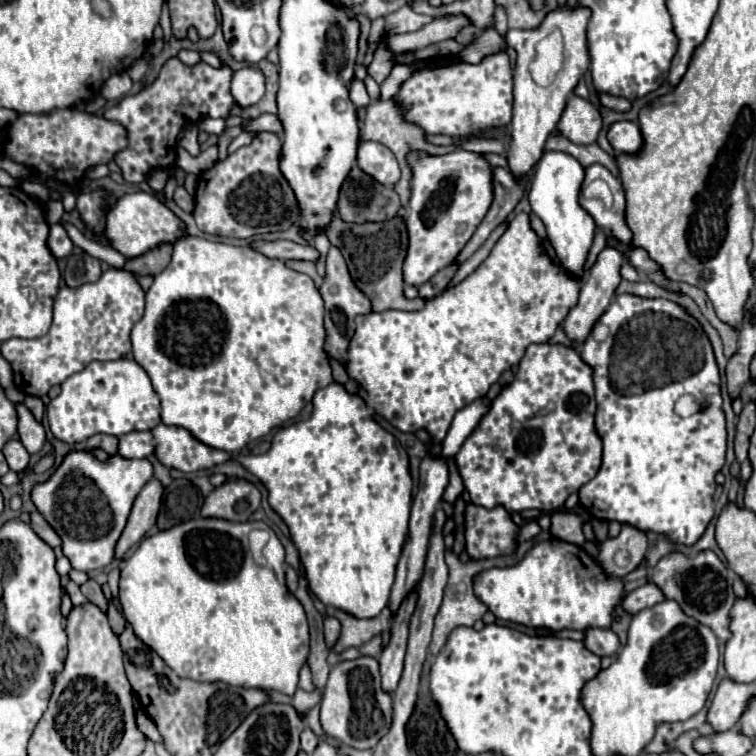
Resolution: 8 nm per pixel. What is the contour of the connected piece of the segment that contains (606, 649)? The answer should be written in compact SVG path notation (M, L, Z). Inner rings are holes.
M587 627L585 631L585 639L583 645L593 651L595 655L603 657L603 655L615 655L619 649L619 639L611 629L601 629L601 627Z

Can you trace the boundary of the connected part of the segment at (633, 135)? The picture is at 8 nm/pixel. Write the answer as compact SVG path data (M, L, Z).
M617 121L609 127L607 139L617 153L637 153L643 145L639 125L633 121Z

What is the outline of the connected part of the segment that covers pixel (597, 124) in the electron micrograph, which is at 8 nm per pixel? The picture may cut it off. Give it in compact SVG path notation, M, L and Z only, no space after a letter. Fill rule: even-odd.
M571 95L567 99L567 107L561 115L561 121L557 123L559 135L569 139L571 143L593 143L601 129L601 115L597 107L581 99L577 95Z

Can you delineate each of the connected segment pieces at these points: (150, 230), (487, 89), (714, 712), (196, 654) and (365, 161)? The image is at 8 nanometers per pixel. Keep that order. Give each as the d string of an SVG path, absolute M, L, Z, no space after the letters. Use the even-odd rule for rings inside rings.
M143 191L119 197L117 203L107 211L105 227L103 227L103 235L109 241L109 245L127 259L137 257L157 247L159 243L173 243L177 235L181 235L183 231L185 231L185 225L181 223L181 219L177 219L175 213L155 195L149 195Z
M505 51L487 55L477 65L467 61L431 63L427 59L415 59L411 67L415 67L413 75L401 83L393 97L407 123L419 125L425 133L465 139L509 125L513 111L513 69Z
M723 679L713 695L713 703L707 713L707 723L713 727L713 733L725 733L733 729L753 693L755 685Z
M199 517L199 519L191 519L185 523L179 523L177 527L171 527L167 531L159 531L153 537L145 537L139 547L135 549L135 553L125 561L123 569L121 569L121 581L119 581L119 601L123 607L123 615L129 621L129 625L133 627L133 633L147 645L151 647L177 675L187 677L187 679L195 679L195 681L223 681L229 685L237 685L237 687L255 687L255 689L277 689L281 693L293 695L297 689L297 679L299 679L299 669L307 659L309 653L309 627L307 627L307 617L305 611L301 607L301 603L289 593L287 585L285 585L285 567L275 561L271 565L259 567L255 565L251 553L249 553L249 529L269 529L263 521L247 521L247 523L235 523L235 521L227 521L227 519L215 519L215 517Z
M361 141L357 161L365 173L373 175L373 179L385 187L393 187L401 179L401 169L395 155L381 143Z

